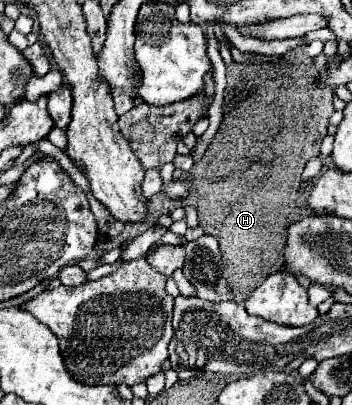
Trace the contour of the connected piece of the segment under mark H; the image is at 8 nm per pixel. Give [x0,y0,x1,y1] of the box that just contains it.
[185,50,335,304]

